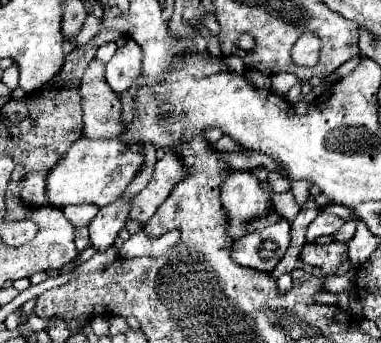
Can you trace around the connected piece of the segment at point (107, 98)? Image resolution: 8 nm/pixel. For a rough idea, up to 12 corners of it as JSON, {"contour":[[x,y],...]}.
{"contour":[[93,58],[79,84],[83,132],[123,130],[119,96]]}

